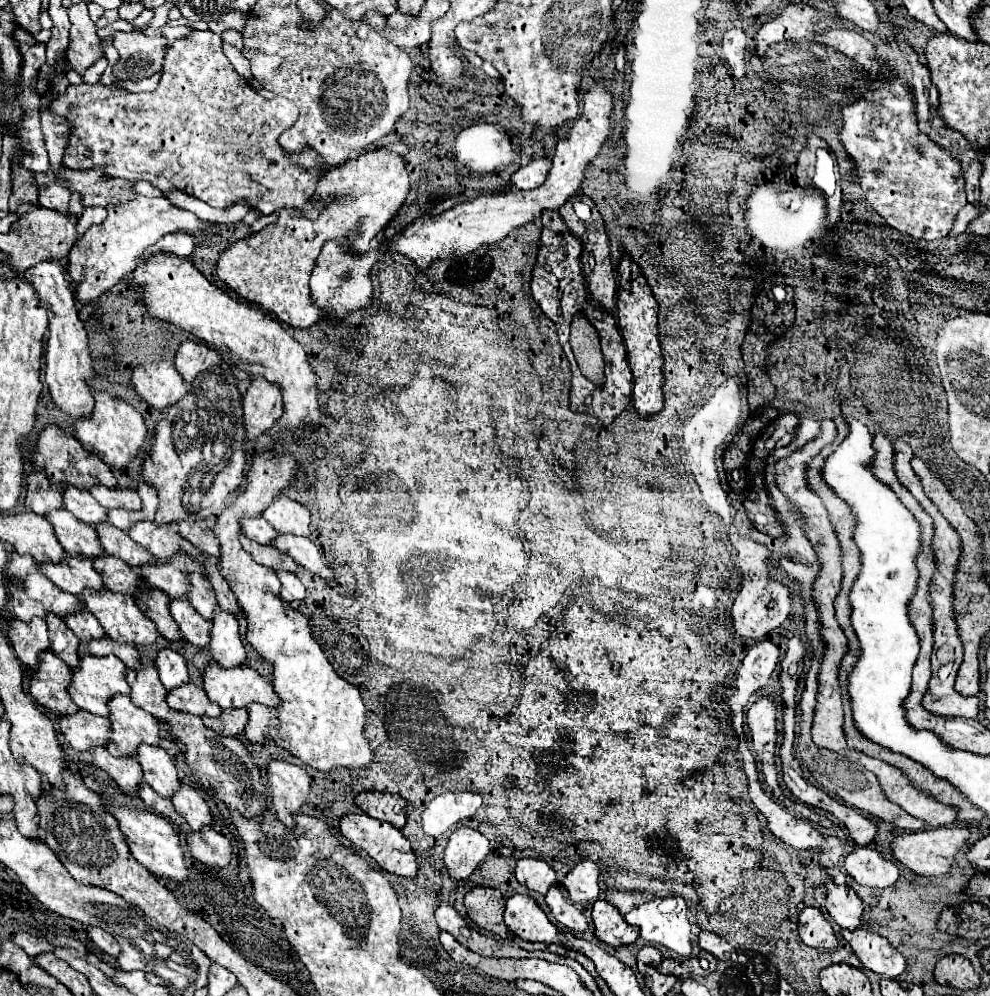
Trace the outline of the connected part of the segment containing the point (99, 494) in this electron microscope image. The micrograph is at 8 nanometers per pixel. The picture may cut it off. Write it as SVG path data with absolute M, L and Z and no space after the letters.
M93 485L91 495L103 505L103 507L123 507L123 509L141 509L141 499L137 491L127 487L103 487Z

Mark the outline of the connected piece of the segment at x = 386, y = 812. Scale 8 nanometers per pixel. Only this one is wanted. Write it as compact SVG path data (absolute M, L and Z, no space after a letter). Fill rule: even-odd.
M361 791L355 797L355 805L369 817L387 821L397 829L403 829L405 825L407 801L397 793L393 795L393 793L379 793L379 791Z

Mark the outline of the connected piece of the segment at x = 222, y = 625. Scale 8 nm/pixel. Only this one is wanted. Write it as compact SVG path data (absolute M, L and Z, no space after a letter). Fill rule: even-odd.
M215 605L213 609L213 629L209 649L213 653L213 659L223 667L235 667L239 663L245 663L247 649L241 639L239 623L235 615L225 611L221 605Z

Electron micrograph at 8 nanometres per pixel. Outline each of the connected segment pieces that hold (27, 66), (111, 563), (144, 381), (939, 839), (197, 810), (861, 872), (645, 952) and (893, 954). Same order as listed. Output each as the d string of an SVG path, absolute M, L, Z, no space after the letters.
M35 43L23 53L23 79L25 83L31 83L35 79L35 73L39 71L41 63L45 61L45 43Z
M103 555L93 561L93 569L101 575L103 585L115 593L133 595L137 591L137 587L141 587L141 585L147 587L145 581L127 563L119 561L117 557Z
M173 359L161 363L141 363L133 369L137 393L155 409L165 409L187 393L187 383L175 369Z
M951 825L951 827L939 827L939 829L925 829L919 833L909 833L909 835L901 835L893 841L893 855L907 865L911 871L915 871L917 875L927 875L927 877L941 877L947 875L955 853L959 853L967 839L971 837L971 831L967 827L961 825Z
M181 781L179 789L175 789L171 793L171 803L175 805L177 813L181 813L185 817L185 821L189 823L189 827L193 831L199 831L201 825L211 823L209 807L207 807L205 799L199 795L199 791L193 785Z
M865 845L855 849L845 859L845 871L867 887L889 887L899 879L899 867L895 861L883 857L881 851Z
M647 945L637 953L637 969L643 977L655 975L655 969L661 965L661 961L663 961L661 951L653 945Z
M843 929L841 935L859 955L865 969L871 969L879 975L887 975L891 979L897 979L905 971L907 967L905 957L897 949L893 949L893 945L885 937L865 929L855 929L855 931Z

